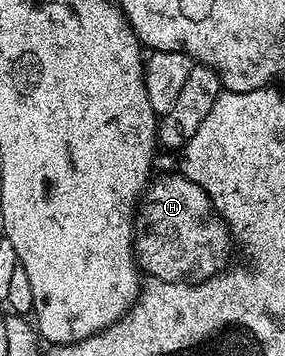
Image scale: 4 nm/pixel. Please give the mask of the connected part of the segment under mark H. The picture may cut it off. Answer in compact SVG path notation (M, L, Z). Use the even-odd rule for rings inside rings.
M180 171L152 178L139 205L139 232L133 238L133 255L137 258L142 274L148 275L155 281L190 283L216 278L230 264L229 245L231 249L229 226L222 221L221 214L213 208L211 199L203 191L203 187L188 181Z

